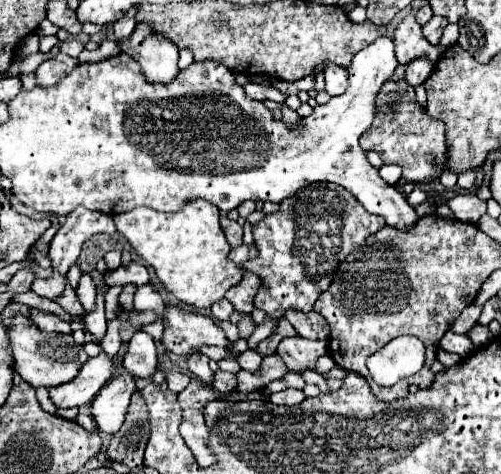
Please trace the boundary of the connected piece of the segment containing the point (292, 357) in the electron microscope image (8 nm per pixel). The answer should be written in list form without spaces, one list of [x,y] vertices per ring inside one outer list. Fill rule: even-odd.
[[[292,336],[292,338],[280,340],[276,352],[284,358],[284,362],[288,366],[288,372],[302,372],[306,368],[312,368],[314,360],[328,352],[328,342],[306,340],[302,336]]]

